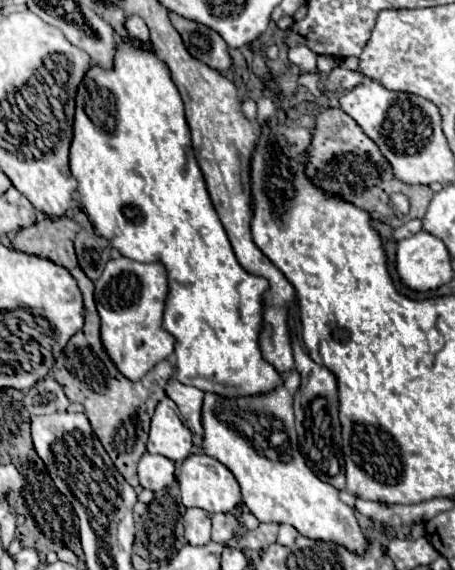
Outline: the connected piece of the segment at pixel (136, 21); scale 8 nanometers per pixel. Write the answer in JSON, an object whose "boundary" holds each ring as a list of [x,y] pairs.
{"boundary":[[[129,17],[129,21],[125,23],[125,27],[129,29],[129,35],[141,37],[141,41],[145,41],[145,37],[149,37],[147,25],[141,21],[141,17]]]}

